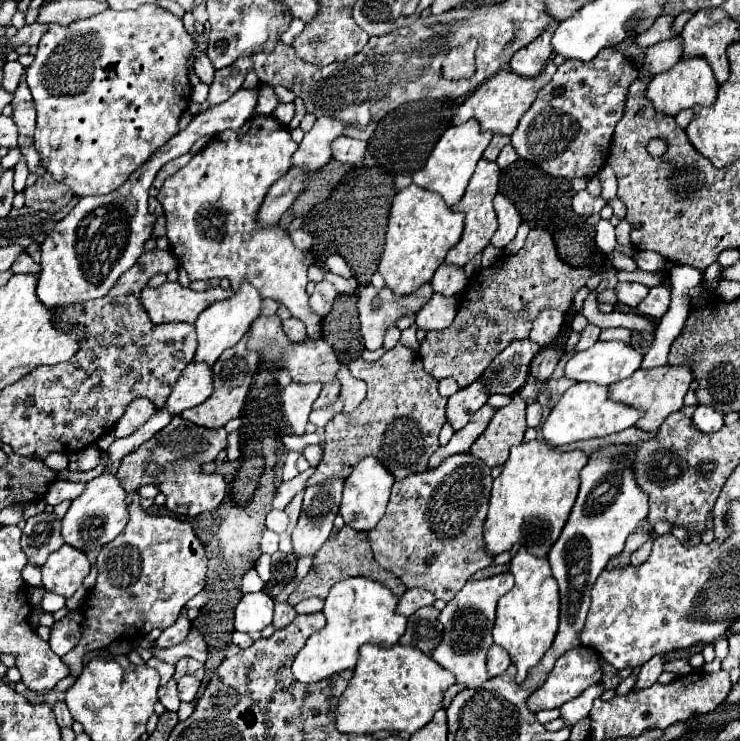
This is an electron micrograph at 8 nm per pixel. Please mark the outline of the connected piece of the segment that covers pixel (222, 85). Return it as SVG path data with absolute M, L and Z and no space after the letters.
M240 57L230 67L216 71L216 77L214 77L214 83L210 85L210 95L208 95L210 105L218 105L226 101L232 93L236 93L236 89L242 87L244 73L248 73L248 69L252 69L252 57Z

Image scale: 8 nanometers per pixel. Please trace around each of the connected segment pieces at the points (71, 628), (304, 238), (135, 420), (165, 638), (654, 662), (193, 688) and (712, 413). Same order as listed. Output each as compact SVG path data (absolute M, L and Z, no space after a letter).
M62 617L52 625L52 635L48 639L56 655L66 655L80 641L80 625L70 617Z
M302 229L290 231L290 237L292 237L294 245L296 245L298 249L302 249L302 251L308 251L308 249L310 249L310 245L312 245L312 235L310 235L310 233L306 233L306 231L302 231Z
M136 399L128 405L126 413L120 417L120 421L114 427L114 437L128 437L132 431L136 431L138 427L142 427L148 417L154 413L154 405L148 399Z
M182 609L178 621L172 627L168 627L168 629L162 631L162 635L158 637L156 645L158 647L164 647L164 649L166 647L174 647L174 645L178 645L188 635L188 631L190 631L190 619L186 615L186 609Z
M656 655L650 661L646 661L640 667L640 677L638 677L638 683L636 683L634 689L646 689L652 683L656 683L658 677L660 677L660 673L664 671L664 665L666 665L666 657L664 655Z
M184 675L184 677L178 681L178 695L180 695L180 699L182 699L182 701L194 701L200 685L202 685L202 681L196 679L194 675Z
M698 405L692 421L702 433L714 433L724 425L724 415L708 405Z

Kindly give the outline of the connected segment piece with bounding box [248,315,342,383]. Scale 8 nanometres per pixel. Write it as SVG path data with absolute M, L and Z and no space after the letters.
M262 315L254 321L254 325L248 331L248 351L258 353L262 361L272 362L276 368L288 371L294 383L316 383L316 381L332 383L336 381L336 373L342 367L334 349L322 337L312 341L306 339L300 343L290 341L282 331L282 320L277 315Z

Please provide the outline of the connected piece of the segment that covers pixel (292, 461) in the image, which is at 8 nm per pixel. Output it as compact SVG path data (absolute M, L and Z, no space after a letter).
M288 453L286 459L284 459L284 465L282 465L282 480L290 480L299 474L297 467L297 459L300 456L299 453Z

